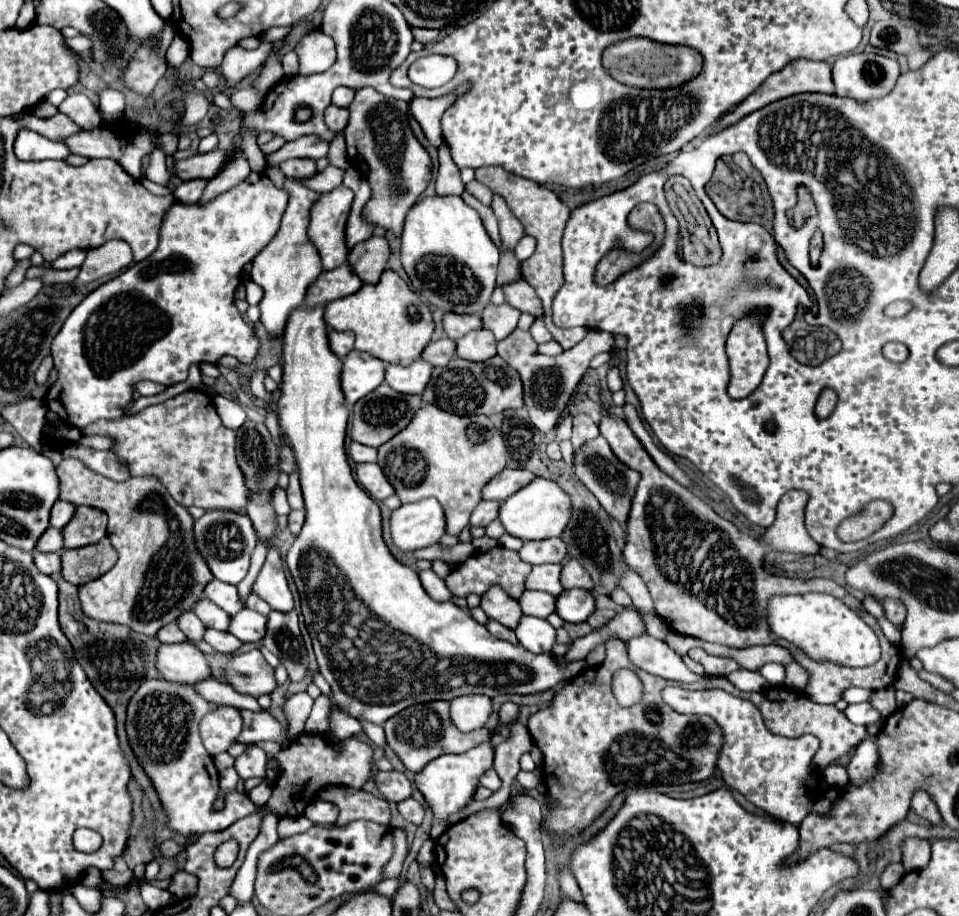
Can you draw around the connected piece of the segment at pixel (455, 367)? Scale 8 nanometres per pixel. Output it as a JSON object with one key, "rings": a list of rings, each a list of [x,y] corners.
{"rings":[[[496,355],[484,363],[472,363],[454,357],[450,365],[434,369],[430,385],[426,385],[422,393],[422,401],[438,405],[454,415],[494,415],[502,413],[504,409],[524,407],[522,393],[524,389],[518,371],[512,369],[502,357]]]}

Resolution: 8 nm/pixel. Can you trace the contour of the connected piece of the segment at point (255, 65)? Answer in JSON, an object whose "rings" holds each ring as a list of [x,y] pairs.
{"rings":[[[262,43],[254,51],[246,51],[242,47],[230,49],[230,53],[226,53],[222,67],[220,67],[220,73],[224,77],[224,85],[220,91],[222,93],[232,91],[244,77],[248,77],[250,73],[260,69],[264,65],[264,61],[268,59],[272,47],[274,47],[274,43]]]}

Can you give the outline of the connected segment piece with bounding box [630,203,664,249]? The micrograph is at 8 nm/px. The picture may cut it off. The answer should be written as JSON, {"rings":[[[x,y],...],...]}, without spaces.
{"rings":[[[640,203],[638,207],[634,207],[634,211],[630,213],[630,225],[634,229],[654,233],[656,241],[652,245],[656,245],[656,249],[664,243],[664,219],[662,219],[660,211],[656,209],[656,205]]]}

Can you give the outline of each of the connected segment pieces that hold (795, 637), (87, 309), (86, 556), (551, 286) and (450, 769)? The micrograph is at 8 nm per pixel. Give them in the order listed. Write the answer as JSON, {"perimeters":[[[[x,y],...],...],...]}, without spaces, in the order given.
{"perimeters":[[[[828,593],[774,595],[768,601],[768,627],[774,635],[790,641],[814,661],[830,661],[846,667],[868,667],[880,659],[876,633],[860,619],[856,611]]],[[[254,171],[244,183],[208,205],[174,203],[164,217],[160,245],[154,255],[134,263],[128,271],[88,293],[54,337],[52,357],[58,379],[44,397],[46,407],[56,411],[62,421],[82,431],[100,419],[122,417],[140,381],[154,381],[166,387],[176,385],[188,379],[188,365],[200,361],[218,363],[224,355],[232,355],[244,365],[254,363],[260,341],[254,327],[242,319],[242,313],[234,305],[234,291],[242,283],[242,267],[276,237],[286,205],[288,191]]],[[[104,537],[94,545],[86,545],[80,549],[64,549],[62,551],[62,575],[66,581],[74,585],[84,585],[88,581],[104,575],[118,559],[118,553]]],[[[480,167],[480,169],[474,169],[474,175],[476,175],[476,181],[480,181],[488,189],[492,189],[492,193],[498,193],[506,199],[510,211],[522,223],[524,233],[532,235],[536,239],[534,255],[530,259],[522,261],[522,279],[526,279],[534,287],[536,295],[540,297],[540,301],[544,305],[544,323],[546,323],[548,331],[554,335],[554,339],[562,345],[562,349],[574,347],[576,343],[580,343],[586,337],[588,331],[586,329],[560,329],[552,323],[552,301],[554,301],[554,295],[560,291],[560,287],[564,283],[560,243],[562,243],[562,233],[564,233],[564,227],[566,227],[566,221],[570,217],[570,209],[552,191],[540,187],[538,183],[534,183],[530,179],[510,175],[502,167]]],[[[490,743],[486,745],[478,745],[462,755],[442,755],[434,761],[430,761],[420,773],[416,773],[414,777],[414,785],[422,791],[426,803],[432,807],[434,811],[434,825],[432,825],[432,839],[436,839],[448,825],[448,817],[458,813],[464,805],[468,805],[472,801],[472,795],[478,787],[478,779],[482,777],[482,773],[486,769],[492,767],[492,747]]]]}

